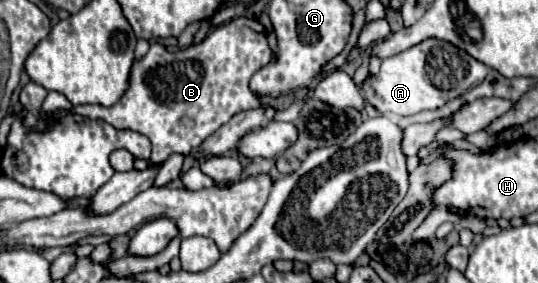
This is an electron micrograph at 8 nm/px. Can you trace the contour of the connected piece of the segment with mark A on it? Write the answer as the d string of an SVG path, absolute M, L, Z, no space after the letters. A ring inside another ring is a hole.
M428 38L396 56L382 60L380 72L368 78L362 86L366 102L378 108L386 116L412 116L422 110L442 108L446 102L476 88L488 74L488 66L466 54L464 50L452 46L450 42Z

